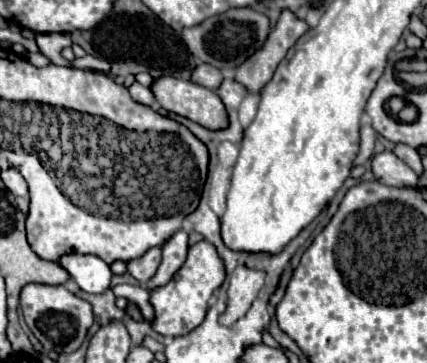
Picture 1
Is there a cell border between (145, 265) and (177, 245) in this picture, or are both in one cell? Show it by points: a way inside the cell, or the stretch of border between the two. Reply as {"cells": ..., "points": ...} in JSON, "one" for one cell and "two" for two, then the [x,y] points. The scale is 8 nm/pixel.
{"cells":"two","points":[[146,286],[149,282],[149,279],[152,279],[153,275],[156,275],[156,272],[158,271],[160,264],[162,263],[162,249],[160,246]]}

